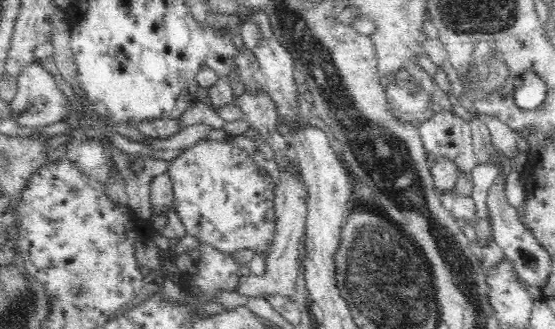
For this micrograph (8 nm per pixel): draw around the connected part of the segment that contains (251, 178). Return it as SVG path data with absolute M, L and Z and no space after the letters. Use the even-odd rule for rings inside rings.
M230 139L223 142L202 140L195 146L184 149L176 158L168 162L166 173L171 179L174 192L175 213L185 225L187 235L209 244L227 255L237 250L250 249L255 254L269 254L275 236L277 216L274 210L274 190L270 176L259 173L259 166L246 150Z

